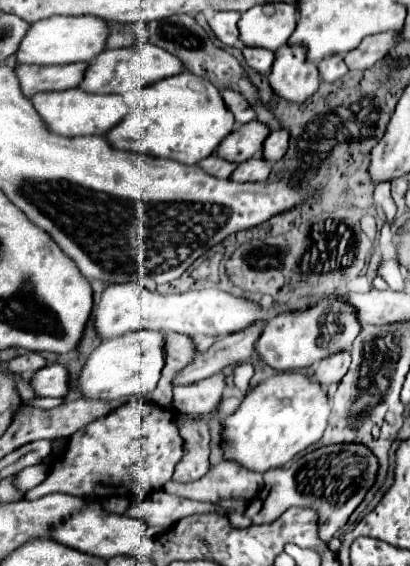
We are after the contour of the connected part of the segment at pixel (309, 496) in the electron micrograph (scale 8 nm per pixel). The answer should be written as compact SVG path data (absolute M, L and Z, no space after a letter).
M358 442L350 444L330 444L318 450L304 454L298 460L292 460L292 466L272 468L264 474L264 486L260 494L248 504L246 514L254 524L274 522L290 506L314 506L320 514L322 538L332 538L350 518L350 514L360 506L366 492L376 482L378 458L374 452Z

